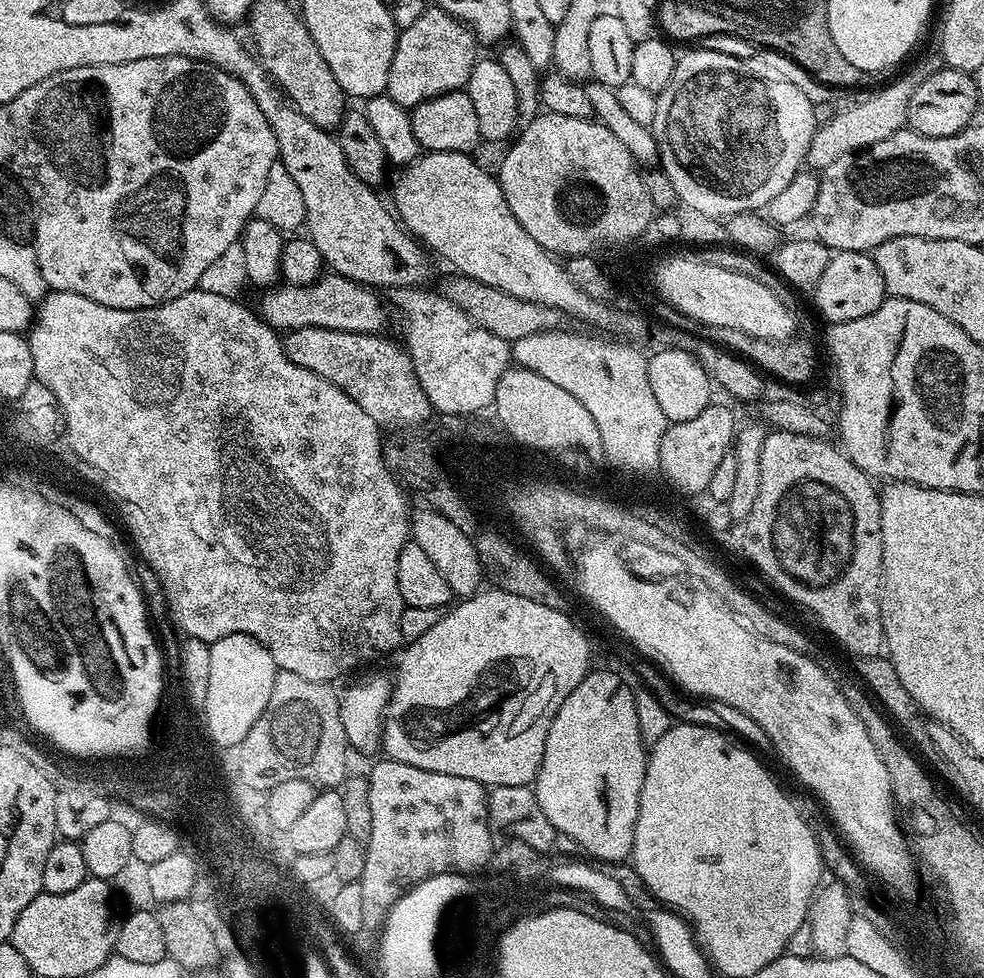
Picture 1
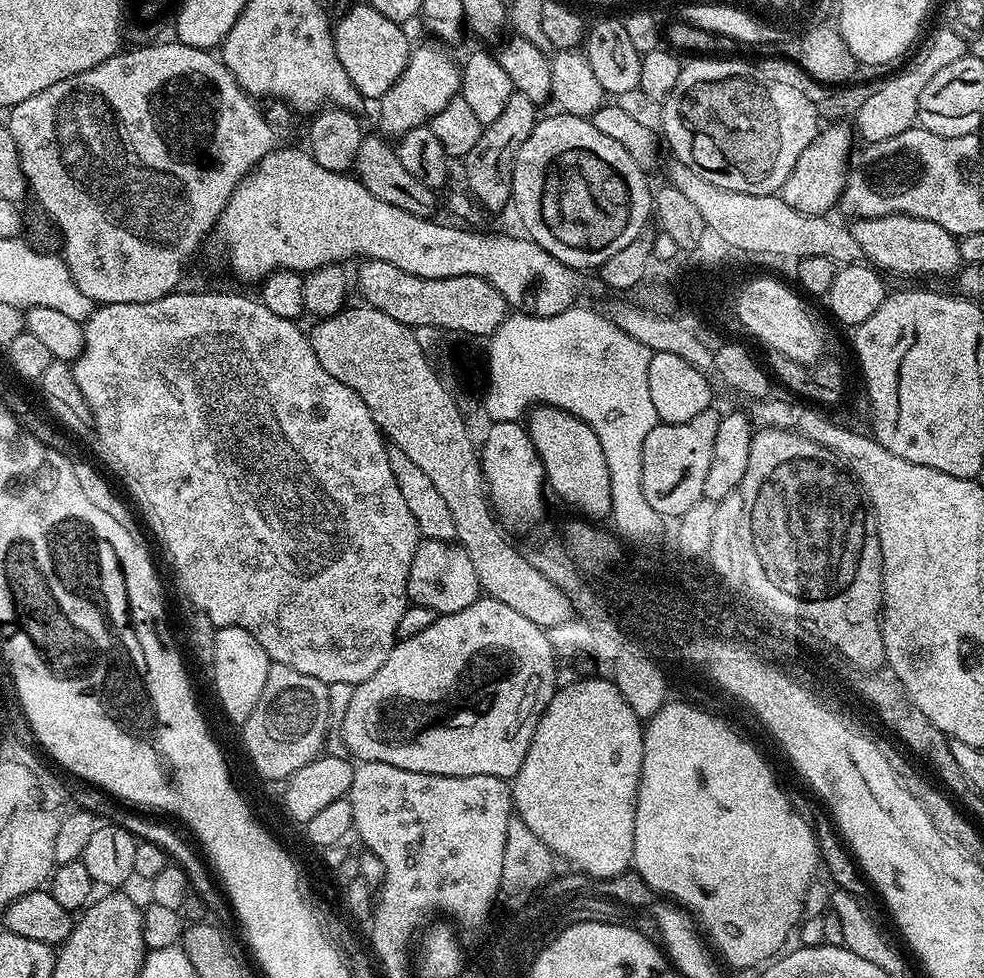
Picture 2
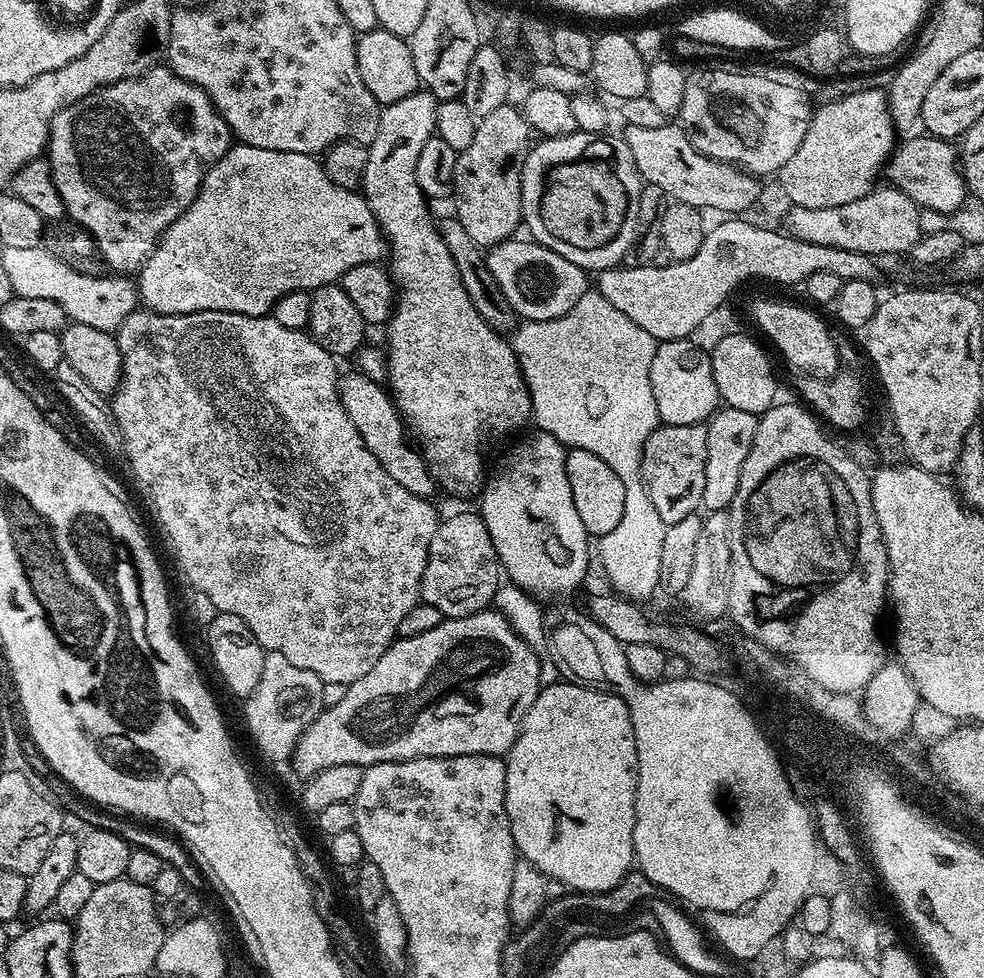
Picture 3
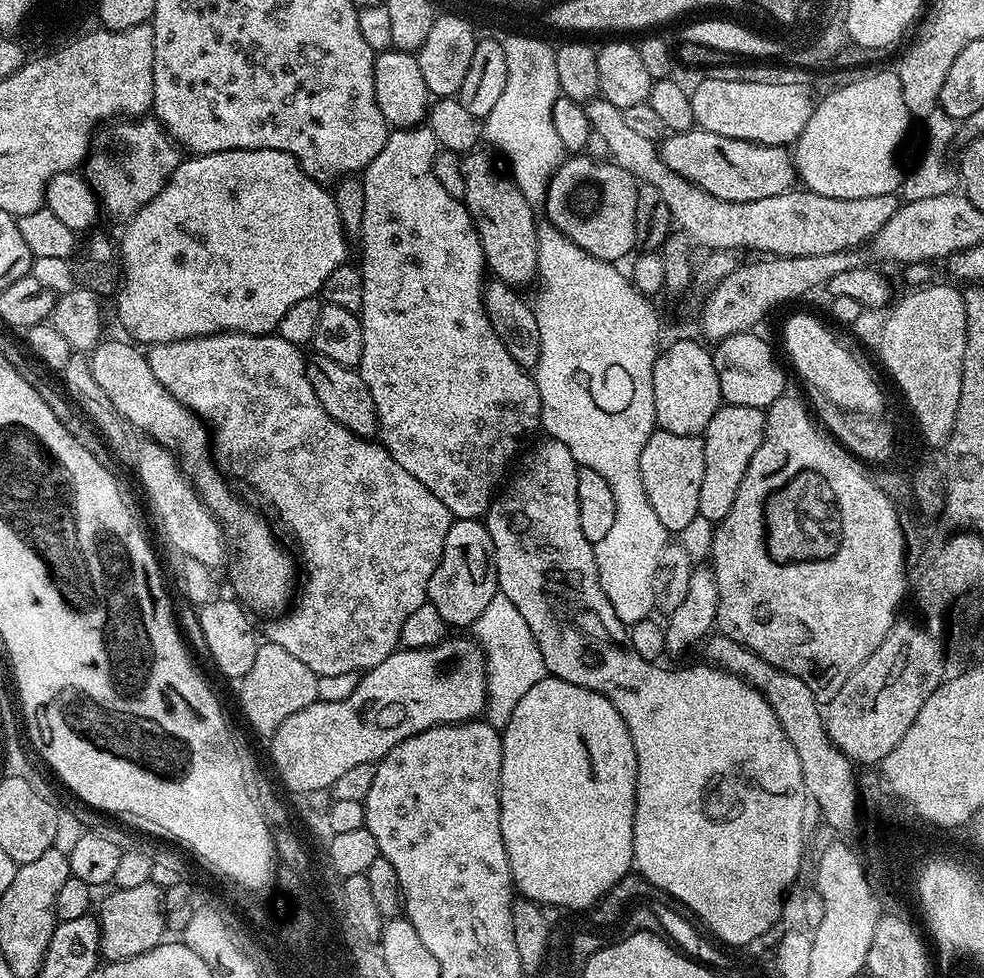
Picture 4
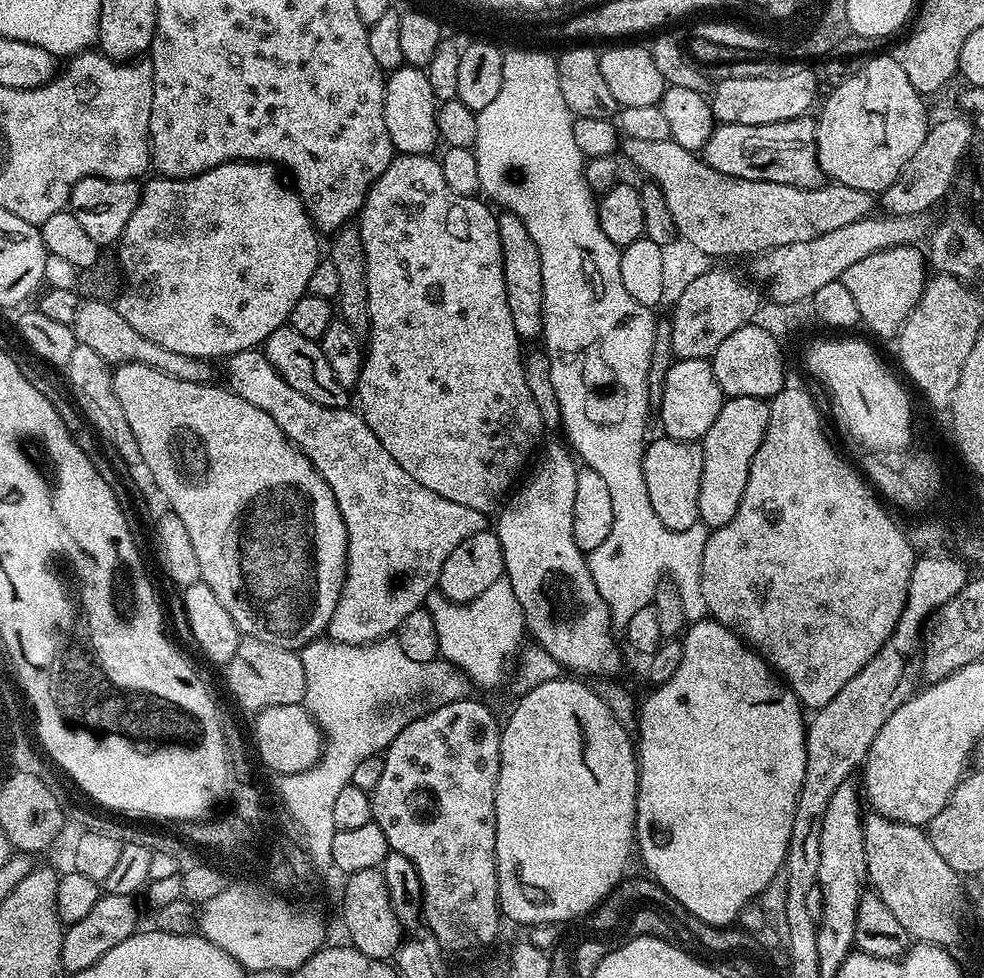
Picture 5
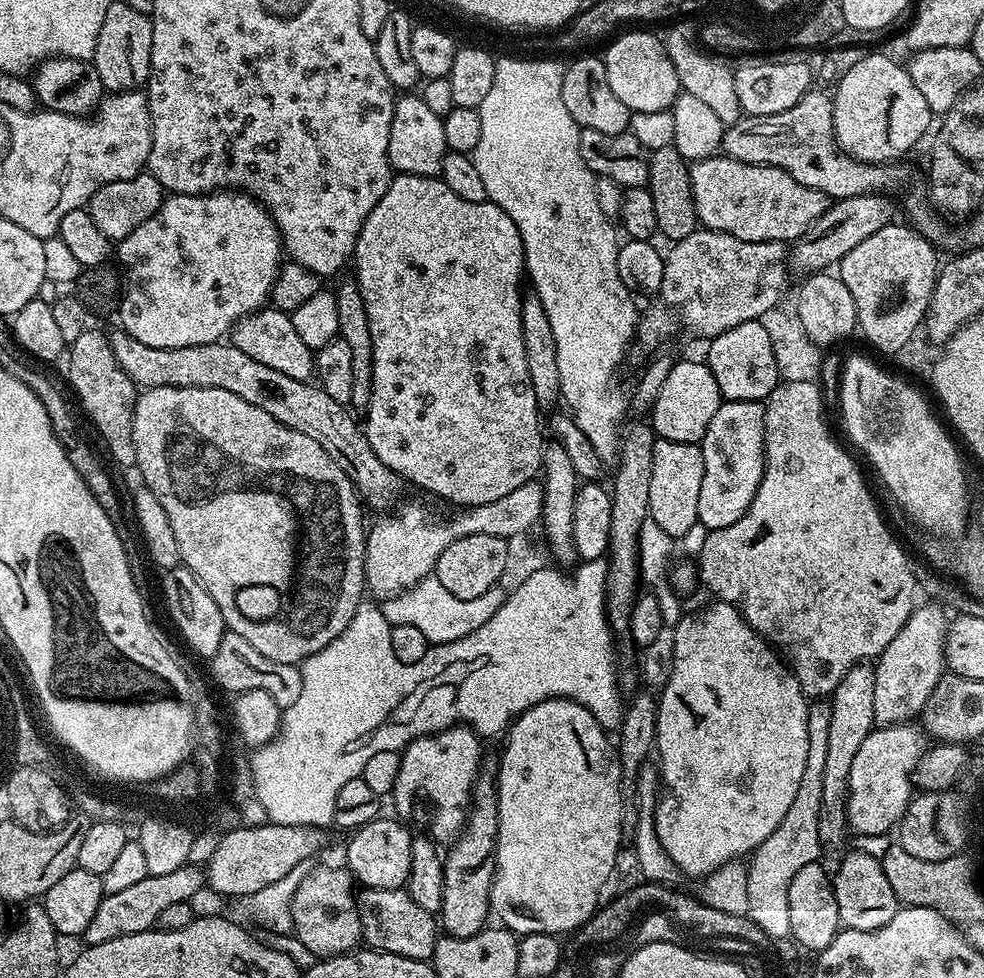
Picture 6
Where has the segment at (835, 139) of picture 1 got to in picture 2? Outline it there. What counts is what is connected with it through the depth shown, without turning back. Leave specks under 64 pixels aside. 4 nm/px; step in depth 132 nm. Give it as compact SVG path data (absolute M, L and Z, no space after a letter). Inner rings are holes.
M947 26L947 27L948 28L938 29L937 32L934 33L933 36L930 37L929 40L926 41L924 45L922 45L923 43L919 45L919 48L921 47L920 53L918 53L917 56L913 58L912 65L910 65L909 68L904 68L901 70L901 72L894 73L893 76L889 78L889 80L882 81L880 85L877 83L875 87L873 87L872 89L870 98L866 98L865 100L859 101L857 108L860 108L860 109L858 109L856 112L856 128L857 129L855 128L855 131L858 133L858 136L859 136L858 131L860 131L860 136L862 139L864 139L863 143L865 145L877 144L878 142L886 142L886 138L894 138L898 134L902 134L906 130L910 130L911 128L913 128L914 125L917 123L916 115L918 114L918 102L922 98L922 90L926 90L926 86L929 84L930 78L934 78L934 74L938 74L938 70L942 70L946 66L951 66L952 63L958 62L958 58L962 58L963 56L966 55L965 37L961 35L961 33L957 31L955 27L952 27L952 26Z

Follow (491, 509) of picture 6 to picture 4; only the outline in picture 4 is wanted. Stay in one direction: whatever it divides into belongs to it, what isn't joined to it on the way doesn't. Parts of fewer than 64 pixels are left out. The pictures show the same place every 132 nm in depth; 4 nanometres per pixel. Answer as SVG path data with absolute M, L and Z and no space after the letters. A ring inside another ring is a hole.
M215 332L213 336L195 336L165 344L153 344L147 349L146 355L150 370L154 370L154 378L158 378L158 382L162 382L166 390L170 390L175 400L196 413L210 429L210 440L214 445L215 455L228 460L229 470L238 479L245 480L280 515L281 522L292 528L297 542L300 543L302 587L298 592L298 603L287 614L273 619L276 621L268 628L267 643L282 646L282 650L290 650L294 658L306 662L306 666L310 666L310 670L314 670L319 677L337 676L347 672L363 674L381 664L390 653L397 651L402 622L406 622L406 617L427 601L428 583L442 558L442 546L446 542L446 534L454 517L450 510L446 510L446 506L442 506L442 502L438 502L438 498L434 498L434 494L430 494L430 490L426 490L426 486L422 486L422 482L418 482L418 478L414 478L414 474L406 474L406 470L402 470L402 466L394 462L394 458L384 449L383 444L355 436L346 426L330 418L326 410L322 410L322 402L318 402L318 394L314 394L314 386L310 386L308 381L305 353L300 352L303 351L297 345L286 342L286 338L279 334L255 336L241 332Z

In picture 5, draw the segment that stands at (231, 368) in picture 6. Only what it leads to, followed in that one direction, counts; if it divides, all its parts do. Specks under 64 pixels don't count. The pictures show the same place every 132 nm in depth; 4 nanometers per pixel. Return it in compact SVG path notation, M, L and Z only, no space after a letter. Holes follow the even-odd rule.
M84 300L81 303L76 321L71 324L76 331L76 343L90 346L109 366L118 364L145 364L154 370L162 370L170 378L178 378L182 382L205 383L212 372L213 365L206 360L190 358L186 354L177 354L175 350L166 350L166 346L158 346L158 342L150 342L150 338L142 338L115 306L106 300Z

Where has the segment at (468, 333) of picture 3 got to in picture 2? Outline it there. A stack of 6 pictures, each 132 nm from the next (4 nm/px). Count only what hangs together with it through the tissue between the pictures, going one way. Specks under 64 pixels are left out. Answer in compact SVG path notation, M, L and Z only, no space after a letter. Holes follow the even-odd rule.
M435 43L432 44L413 47L409 51L406 70L402 70L398 82L380 97L379 131L385 137L399 138L410 130L425 127L434 118L434 114L438 114L438 110L442 110L442 106L446 106L446 102L453 100L459 93L461 65L457 61L455 64L446 53L435 48Z

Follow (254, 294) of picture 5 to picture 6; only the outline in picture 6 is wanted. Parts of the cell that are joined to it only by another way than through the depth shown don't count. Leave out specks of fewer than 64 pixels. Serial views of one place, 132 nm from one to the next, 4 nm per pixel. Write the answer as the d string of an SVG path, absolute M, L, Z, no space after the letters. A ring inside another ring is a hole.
M239 190L207 192L205 196L165 195L159 210L150 218L146 218L146 222L142 222L142 226L138 226L138 230L131 232L125 240L119 241L118 248L120 248L120 260L124 263L122 276L126 281L122 288L118 309L119 327L123 331L129 332L134 338L138 338L138 342L146 342L146 346L158 346L159 348L181 348L182 346L198 346L199 344L214 344L223 341L241 318L259 312L269 303L272 287L276 276L280 273L282 263L280 231L272 221L272 215L253 196Z

